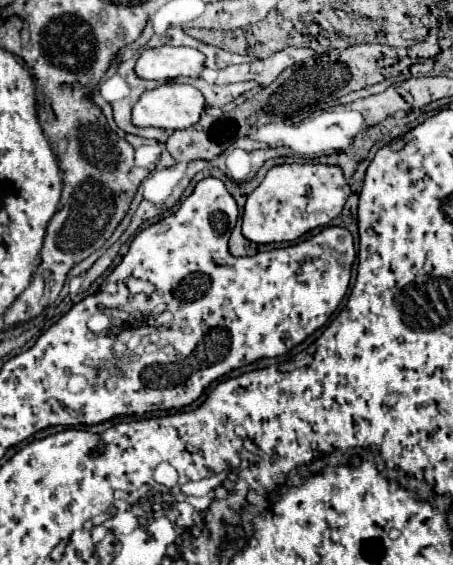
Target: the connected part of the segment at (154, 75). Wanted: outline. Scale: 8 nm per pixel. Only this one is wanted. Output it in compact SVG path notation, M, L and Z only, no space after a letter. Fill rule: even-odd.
M156 47L146 49L138 63L136 73L142 79L174 79L174 77L192 77L198 79L204 69L204 53L194 47Z

